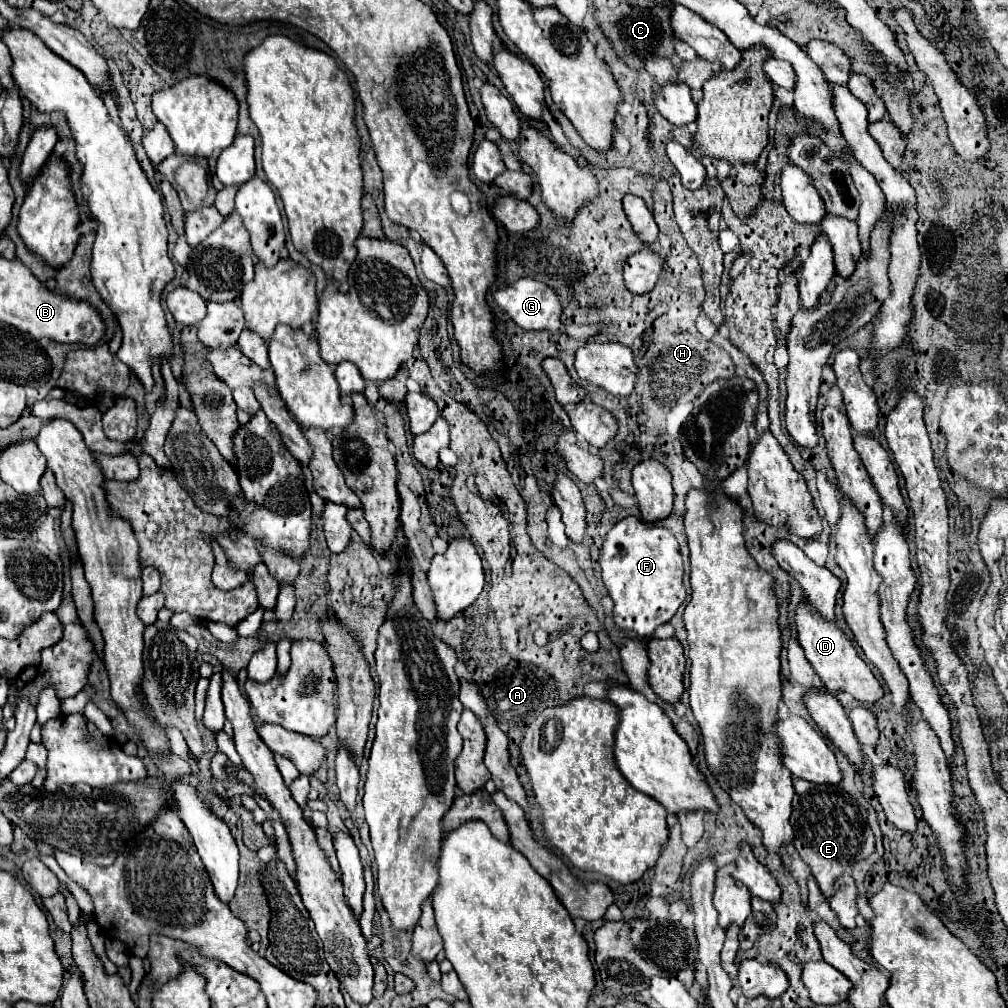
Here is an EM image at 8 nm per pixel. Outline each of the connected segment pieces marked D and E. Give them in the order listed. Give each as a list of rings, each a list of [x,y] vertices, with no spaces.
[[[807,602],[799,604],[795,614],[795,624],[799,632],[799,644],[805,650],[805,658],[811,662],[819,678],[823,680],[825,688],[831,692],[847,692],[855,700],[859,700],[865,706],[873,706],[877,700],[883,698],[883,688],[879,680],[875,678],[869,664],[857,656],[857,650],[847,640],[847,636],[833,624],[823,620],[823,616],[811,614],[811,606]]]
[[[795,780],[791,826],[795,832],[793,846],[815,876],[809,878],[809,908],[815,912],[815,922],[827,922],[833,930],[837,930],[843,942],[853,944],[855,938],[847,930],[843,930],[843,926],[839,926],[839,920],[835,918],[835,912],[831,910],[827,898],[831,898],[833,894],[835,878],[839,878],[847,866],[871,856],[875,850],[875,836],[867,822],[867,810],[841,786],[817,786],[805,780]]]

